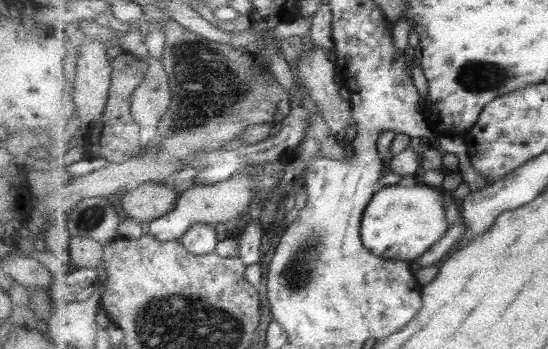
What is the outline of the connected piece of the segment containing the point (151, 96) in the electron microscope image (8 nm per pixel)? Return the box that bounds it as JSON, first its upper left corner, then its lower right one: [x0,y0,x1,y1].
[132,60,172,127]

